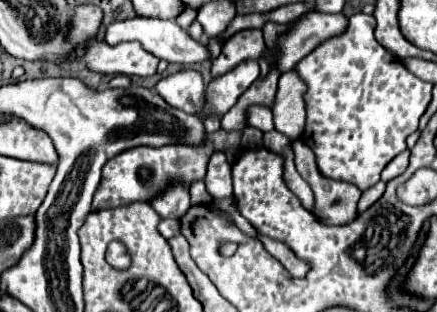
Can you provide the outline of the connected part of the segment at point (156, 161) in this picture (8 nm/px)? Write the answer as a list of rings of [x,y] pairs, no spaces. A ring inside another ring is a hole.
[[[219,129],[211,135],[205,135],[205,143],[201,147],[175,143],[175,145],[165,145],[165,147],[133,147],[119,153],[117,157],[109,159],[103,167],[103,177],[93,197],[93,211],[121,207],[133,201],[149,201],[155,195],[159,195],[159,191],[175,179],[183,179],[187,183],[191,183],[193,179],[203,179],[207,173],[209,157],[215,151],[225,151],[225,149],[231,149],[233,145],[237,147],[241,141],[241,135],[243,131],[227,133]]]

